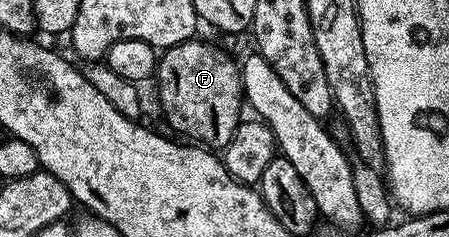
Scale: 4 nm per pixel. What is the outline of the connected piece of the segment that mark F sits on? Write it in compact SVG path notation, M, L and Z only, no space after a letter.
M196 41L179 42L159 55L154 77L160 91L162 118L178 133L185 134L188 137L185 139L195 140L208 148L223 148L242 121L240 102L242 106L245 97L240 66L237 59L219 45Z

